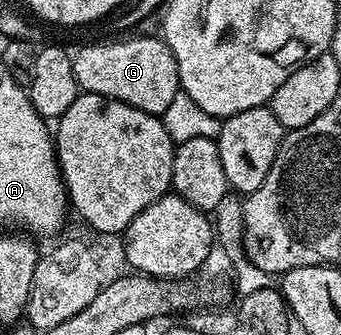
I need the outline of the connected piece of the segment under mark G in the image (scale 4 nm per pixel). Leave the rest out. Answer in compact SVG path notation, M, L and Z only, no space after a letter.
M159 35L131 37L128 41L111 41L108 45L87 45L84 49L74 50L71 62L82 92L105 95L146 113L162 115L173 95L181 91L173 51Z

